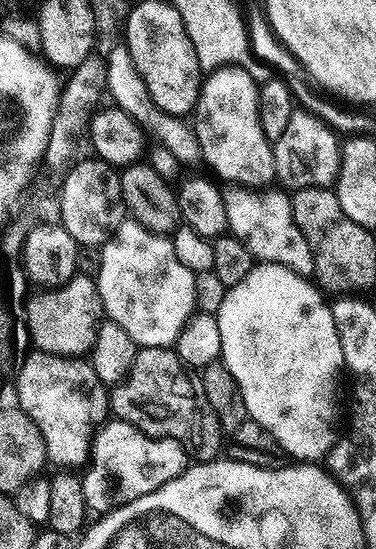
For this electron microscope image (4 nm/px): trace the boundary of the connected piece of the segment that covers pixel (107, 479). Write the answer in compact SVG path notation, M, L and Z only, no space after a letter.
M113 418L97 431L92 441L90 462L82 475L88 510L112 513L108 511L122 509L130 501L154 493L154 489L181 475L188 466L190 456L177 439L157 439L126 421Z

